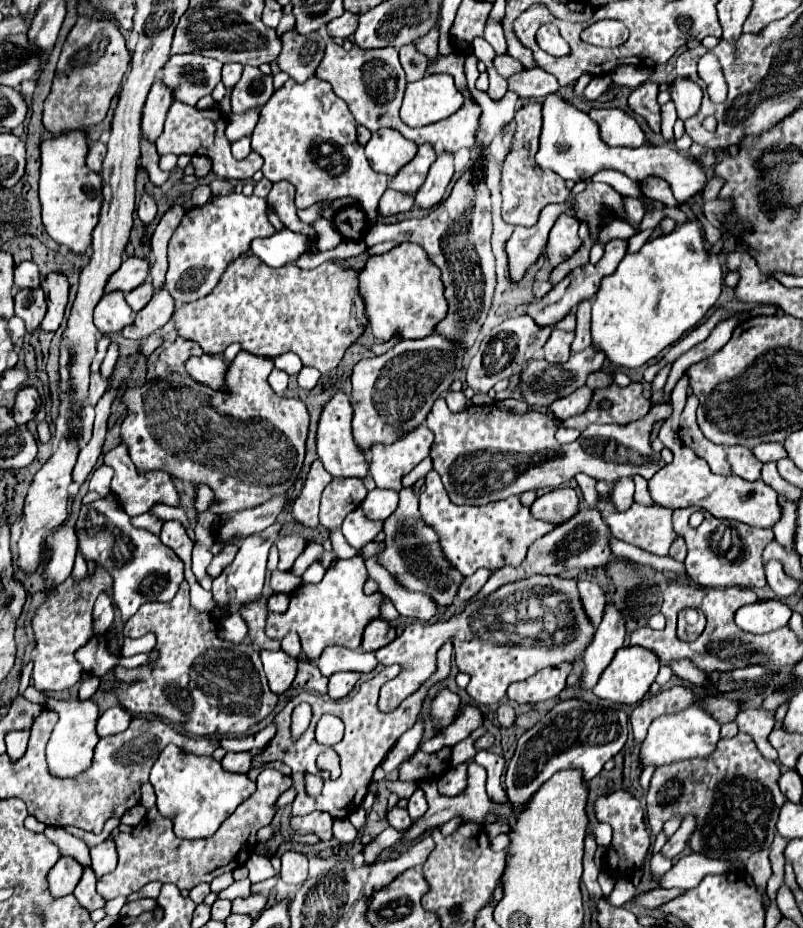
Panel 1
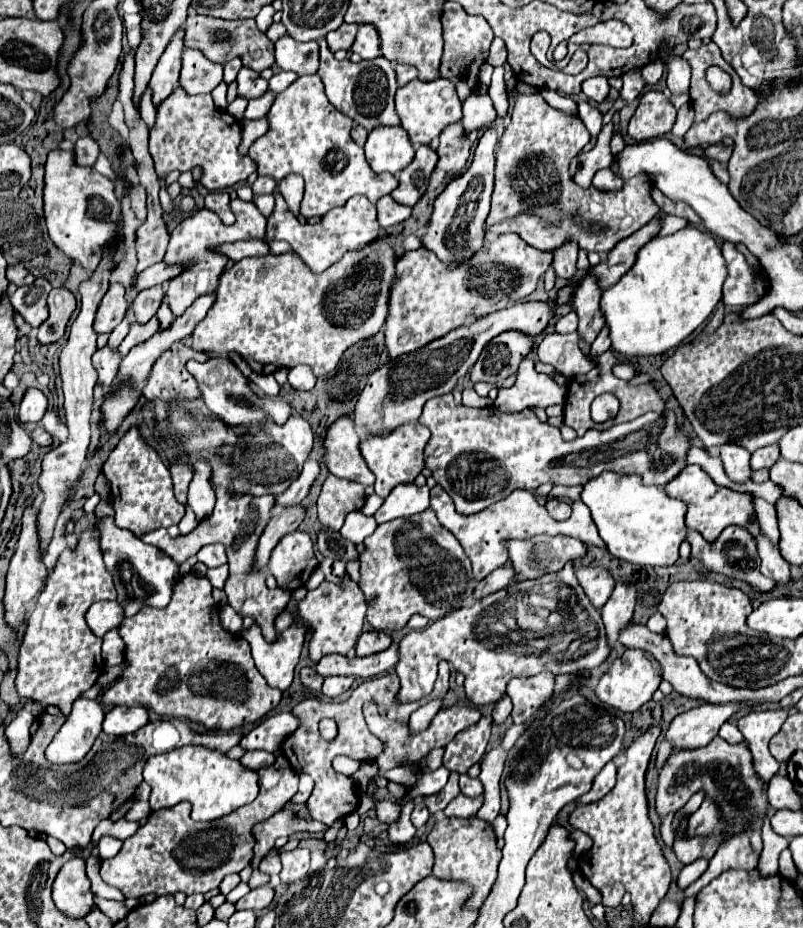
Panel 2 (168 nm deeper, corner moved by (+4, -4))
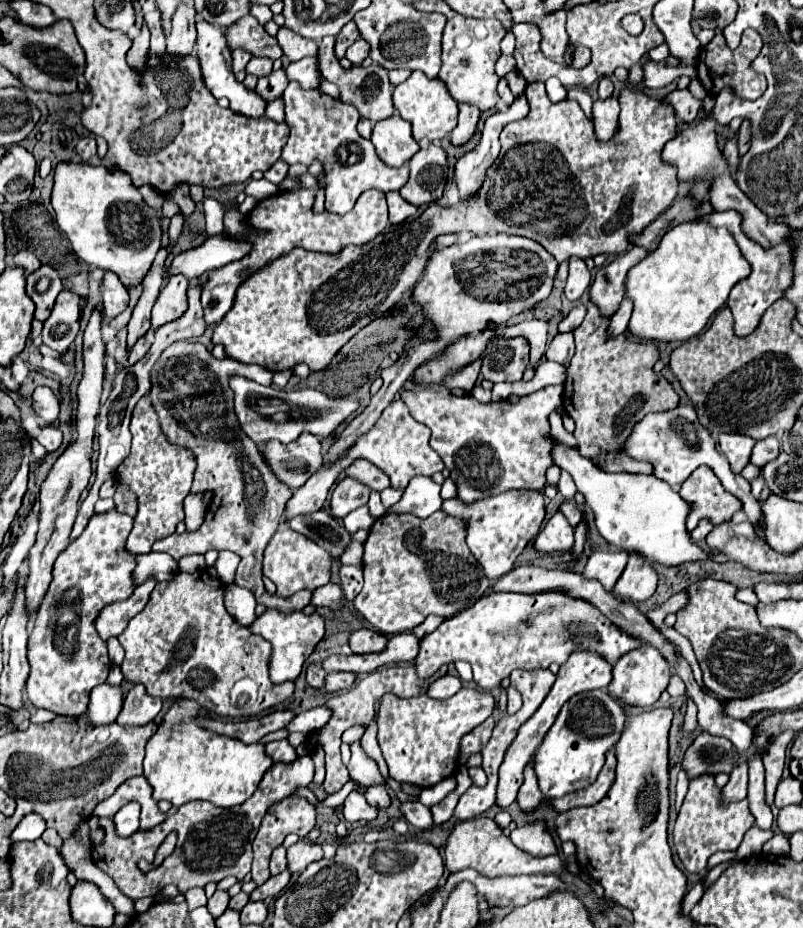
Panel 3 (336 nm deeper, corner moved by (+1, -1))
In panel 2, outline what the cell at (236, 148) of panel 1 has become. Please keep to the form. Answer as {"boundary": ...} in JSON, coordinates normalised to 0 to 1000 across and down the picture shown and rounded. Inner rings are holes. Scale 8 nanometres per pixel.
{"boundary":[[[301,128],[301,137],[304,137],[304,152],[299,156],[299,163],[309,163],[309,158],[324,150],[326,145],[334,143],[336,135],[334,135],[334,128],[324,128],[324,130],[311,130],[311,128]]]}

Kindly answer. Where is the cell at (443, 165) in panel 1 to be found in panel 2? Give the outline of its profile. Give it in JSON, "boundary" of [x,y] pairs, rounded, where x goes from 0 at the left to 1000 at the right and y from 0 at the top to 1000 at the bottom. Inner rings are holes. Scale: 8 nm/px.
{"boundary":[[[563,133],[553,139],[548,145],[548,158],[545,158],[545,182],[553,182],[555,186],[570,186],[578,182],[583,167],[585,167],[585,148],[580,145],[575,133]]]}

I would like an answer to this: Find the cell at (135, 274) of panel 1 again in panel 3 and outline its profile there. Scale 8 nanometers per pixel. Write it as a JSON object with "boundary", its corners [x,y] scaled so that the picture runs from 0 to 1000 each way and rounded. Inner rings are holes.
{"boundary":[[[280,252],[258,256],[250,265],[225,272],[215,278],[210,287],[210,297],[228,295],[230,300],[248,300],[263,291],[283,287],[290,280],[298,280],[313,272],[315,263],[308,259],[288,259]]]}

